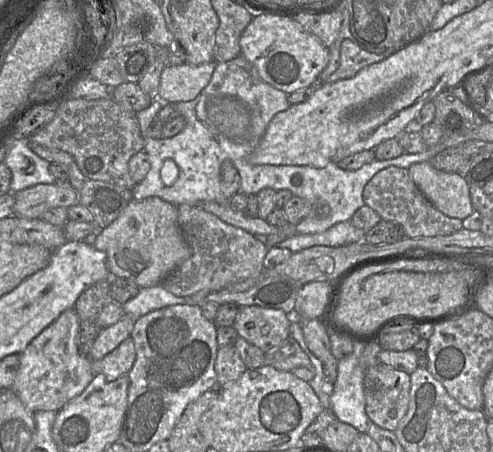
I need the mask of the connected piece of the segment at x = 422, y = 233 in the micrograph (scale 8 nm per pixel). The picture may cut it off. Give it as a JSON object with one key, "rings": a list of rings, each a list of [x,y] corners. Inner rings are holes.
{"rings":[[[390,166],[377,172],[364,187],[363,199],[382,220],[400,224],[408,238],[446,236],[463,228],[461,219],[444,215],[426,199],[406,168]]]}

